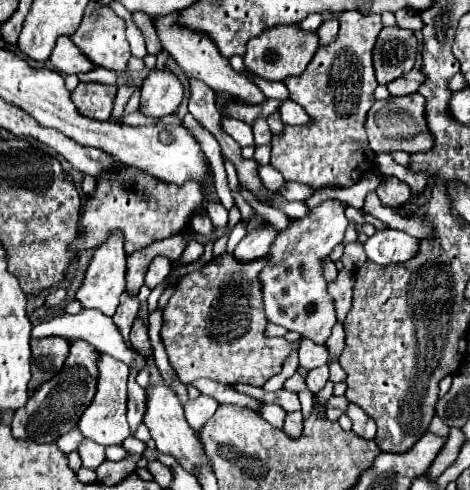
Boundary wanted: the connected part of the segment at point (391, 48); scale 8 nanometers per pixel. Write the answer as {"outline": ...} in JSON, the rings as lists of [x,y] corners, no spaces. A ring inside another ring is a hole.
{"outline":[[[399,26],[383,28],[373,48],[373,64],[379,84],[389,84],[391,80],[405,76],[417,56],[417,38],[411,30]]]}

